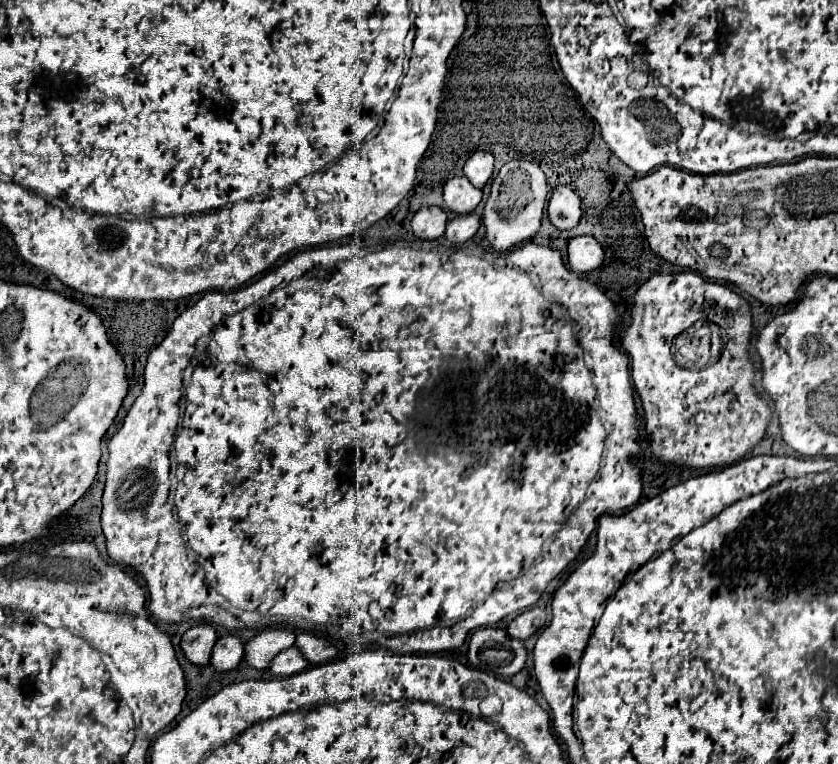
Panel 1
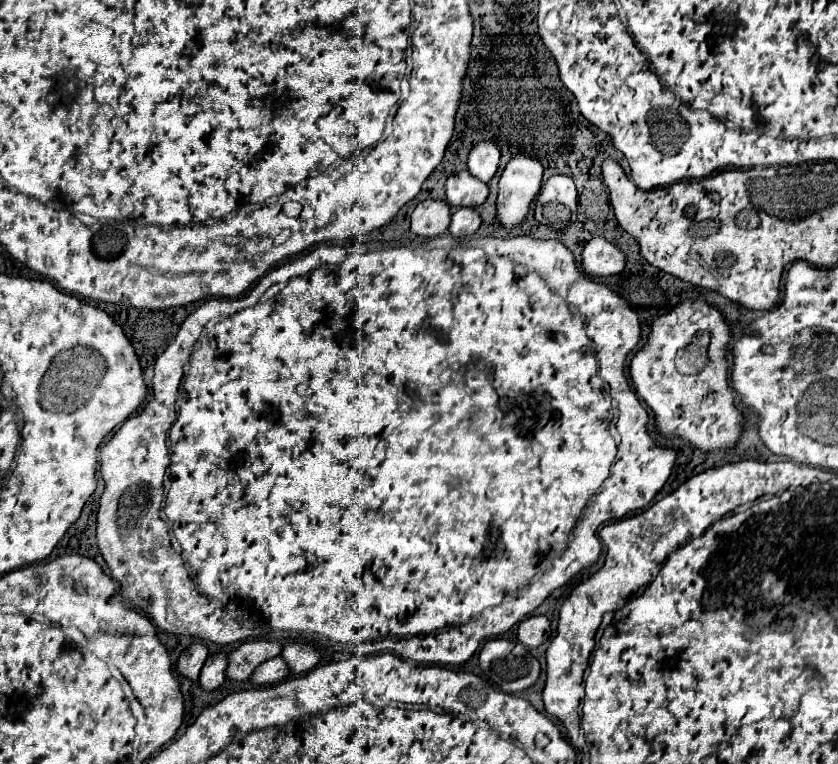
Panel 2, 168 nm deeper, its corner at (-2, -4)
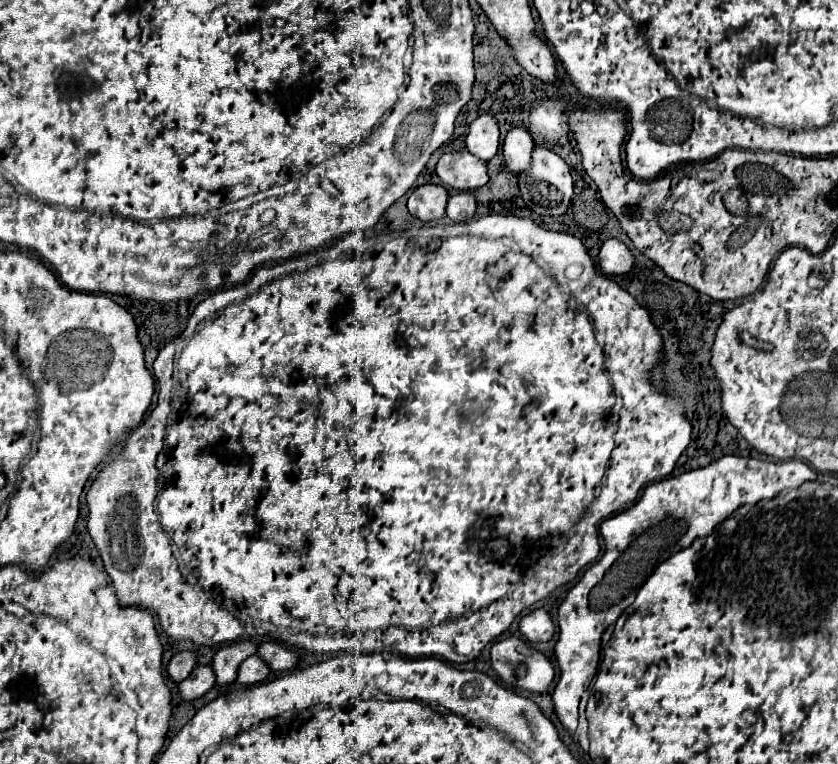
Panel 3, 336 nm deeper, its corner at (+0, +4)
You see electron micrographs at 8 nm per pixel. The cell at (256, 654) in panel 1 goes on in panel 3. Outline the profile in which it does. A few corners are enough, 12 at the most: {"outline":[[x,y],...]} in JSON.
{"outline":[[249,640],[223,646],[211,662],[215,682],[231,684],[239,664],[253,656]]}

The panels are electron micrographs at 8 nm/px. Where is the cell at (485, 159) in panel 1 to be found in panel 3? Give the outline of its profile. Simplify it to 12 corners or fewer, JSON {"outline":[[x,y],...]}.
{"outline":[[481,112],[465,138],[467,150],[489,162],[499,146],[499,126]]}

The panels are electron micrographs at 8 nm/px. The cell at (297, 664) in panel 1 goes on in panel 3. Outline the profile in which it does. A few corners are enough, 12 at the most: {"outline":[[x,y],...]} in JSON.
{"outline":[[259,656],[239,666],[237,684],[259,684],[271,674]]}

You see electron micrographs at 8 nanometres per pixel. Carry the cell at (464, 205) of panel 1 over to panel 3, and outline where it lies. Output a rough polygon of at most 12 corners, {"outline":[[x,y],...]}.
{"outline":[[467,150],[443,154],[437,176],[455,190],[489,182],[487,164]]}

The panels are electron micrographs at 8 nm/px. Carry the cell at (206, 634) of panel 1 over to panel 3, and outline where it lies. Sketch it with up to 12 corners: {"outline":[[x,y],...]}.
{"outline":[[179,652],[167,664],[173,682],[181,682],[195,666],[193,652]]}

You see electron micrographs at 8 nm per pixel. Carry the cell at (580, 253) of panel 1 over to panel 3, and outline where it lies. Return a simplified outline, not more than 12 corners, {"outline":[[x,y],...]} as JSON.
{"outline":[[607,240],[599,252],[605,274],[627,274],[635,266],[629,248]]}

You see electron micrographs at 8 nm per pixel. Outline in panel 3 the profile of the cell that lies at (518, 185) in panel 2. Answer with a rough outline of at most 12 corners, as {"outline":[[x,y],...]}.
{"outline":[[525,128],[507,132],[503,154],[511,172],[529,168],[533,140]]}

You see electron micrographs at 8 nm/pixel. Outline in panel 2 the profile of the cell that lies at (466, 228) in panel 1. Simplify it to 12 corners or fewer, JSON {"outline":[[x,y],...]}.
{"outline":[[473,208],[451,216],[449,232],[465,238],[477,232],[481,218]]}

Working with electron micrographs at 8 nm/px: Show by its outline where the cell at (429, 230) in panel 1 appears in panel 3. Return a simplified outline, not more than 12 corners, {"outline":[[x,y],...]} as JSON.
{"outline":[[417,186],[407,200],[409,212],[423,222],[445,214],[447,190]]}

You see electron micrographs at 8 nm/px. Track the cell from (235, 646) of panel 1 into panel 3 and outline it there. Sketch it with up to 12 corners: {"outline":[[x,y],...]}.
{"outline":[[197,666],[179,682],[181,700],[197,700],[215,684],[211,666]]}

